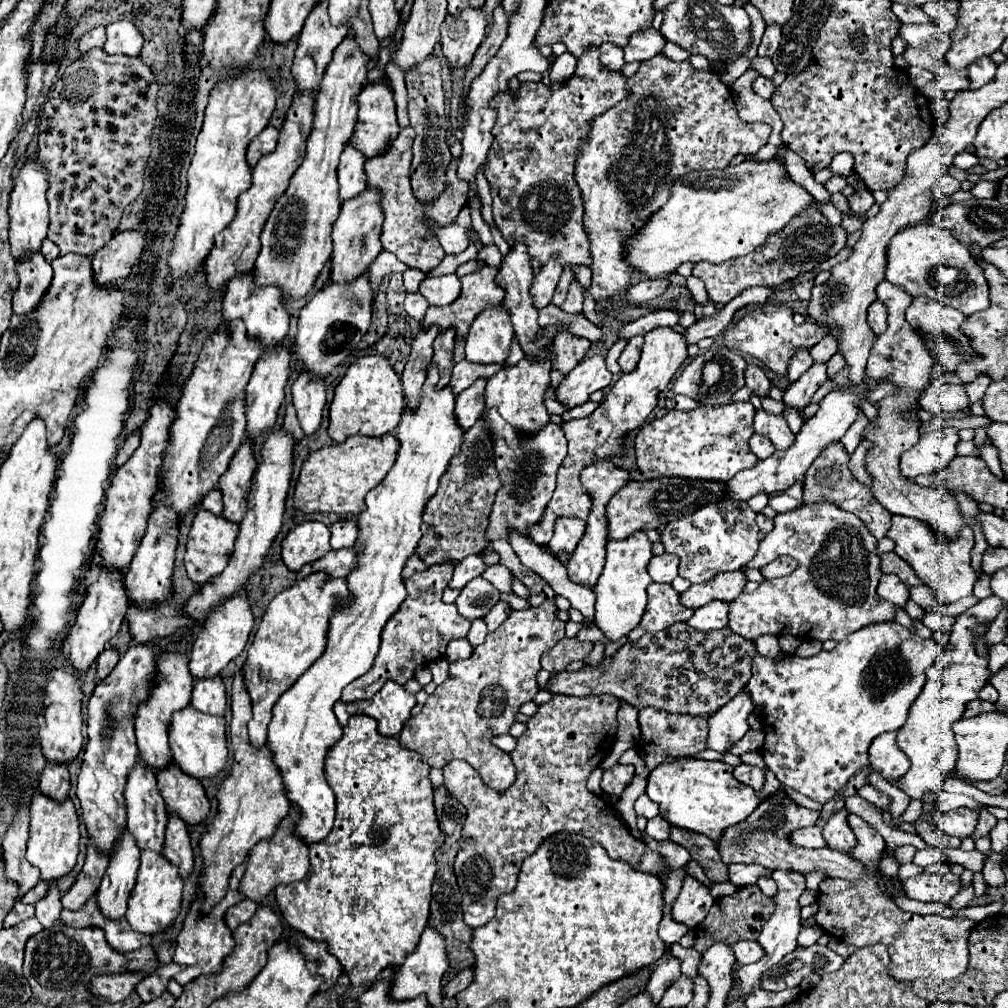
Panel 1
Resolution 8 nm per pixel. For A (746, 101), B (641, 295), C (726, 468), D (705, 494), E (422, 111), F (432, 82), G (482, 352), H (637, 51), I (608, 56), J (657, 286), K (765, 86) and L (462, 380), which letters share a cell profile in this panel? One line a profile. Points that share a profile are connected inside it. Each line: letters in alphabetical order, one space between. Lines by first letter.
A
B J
C
D
E F
G
H
I
K
L

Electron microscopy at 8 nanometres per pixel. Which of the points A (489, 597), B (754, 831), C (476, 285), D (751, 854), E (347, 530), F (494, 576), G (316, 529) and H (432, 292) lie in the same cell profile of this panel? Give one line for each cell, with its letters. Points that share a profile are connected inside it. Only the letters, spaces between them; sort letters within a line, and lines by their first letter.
A
B D
C
E
F
G
H

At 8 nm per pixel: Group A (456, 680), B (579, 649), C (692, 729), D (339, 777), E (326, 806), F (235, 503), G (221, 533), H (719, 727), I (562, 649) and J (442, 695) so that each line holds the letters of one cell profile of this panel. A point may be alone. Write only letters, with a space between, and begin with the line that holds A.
A J
B I
C
D
E
F
G
H

